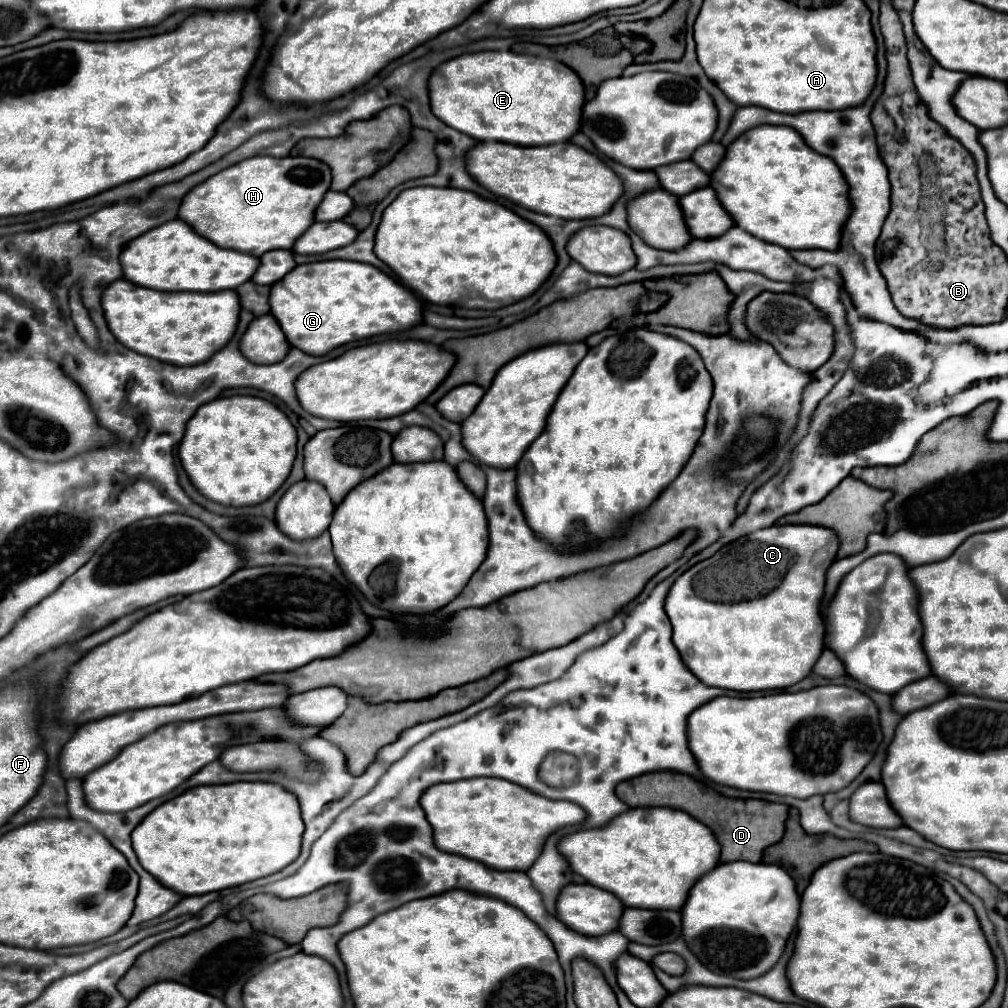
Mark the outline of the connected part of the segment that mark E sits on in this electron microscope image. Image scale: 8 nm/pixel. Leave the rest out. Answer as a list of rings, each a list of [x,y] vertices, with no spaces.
[[[504,50],[462,54],[434,70],[428,90],[434,114],[442,118],[448,126],[472,136],[478,142],[494,140],[518,146],[548,146],[568,142],[576,132],[580,132],[584,86],[572,68],[550,58],[514,54]]]

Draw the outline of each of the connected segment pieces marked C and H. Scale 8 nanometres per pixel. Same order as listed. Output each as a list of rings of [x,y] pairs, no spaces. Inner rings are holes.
[[[774,524],[774,526],[762,528],[754,534],[750,534],[742,542],[728,544],[726,546],[726,566],[716,566],[716,568],[722,570],[724,578],[742,592],[742,606],[718,606],[718,602],[702,602],[702,598],[694,598],[694,594],[690,594],[690,578],[686,578],[686,572],[682,576],[678,576],[668,592],[664,608],[666,608],[666,614],[672,624],[672,642],[678,648],[678,652],[680,652],[684,664],[690,668],[690,672],[696,678],[700,678],[706,686],[718,686],[718,688],[726,688],[726,690],[784,690],[788,686],[800,682],[802,678],[806,678],[812,672],[814,662],[818,660],[818,654],[822,654],[822,650],[824,650],[824,620],[820,614],[820,604],[824,598],[826,572],[832,566],[832,562],[836,560],[836,552],[838,552],[836,532],[830,528],[810,526],[810,524],[784,524],[784,526]]]
[[[254,156],[242,160],[192,188],[180,206],[178,218],[220,248],[262,256],[268,250],[292,248],[314,224],[314,212],[328,192],[332,172],[306,156]]]

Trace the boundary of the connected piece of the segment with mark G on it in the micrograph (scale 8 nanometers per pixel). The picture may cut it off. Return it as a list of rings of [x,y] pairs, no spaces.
[[[326,260],[296,266],[290,274],[286,274],[286,278],[282,278],[282,282],[276,282],[272,286],[270,308],[280,328],[284,330],[288,342],[294,348],[300,348],[302,352],[314,356],[324,356],[330,350],[344,346],[348,342],[358,342],[380,334],[404,332],[408,328],[422,324],[424,320],[422,302],[412,290],[398,284],[394,278],[390,278],[388,274],[370,264],[350,260]]]

